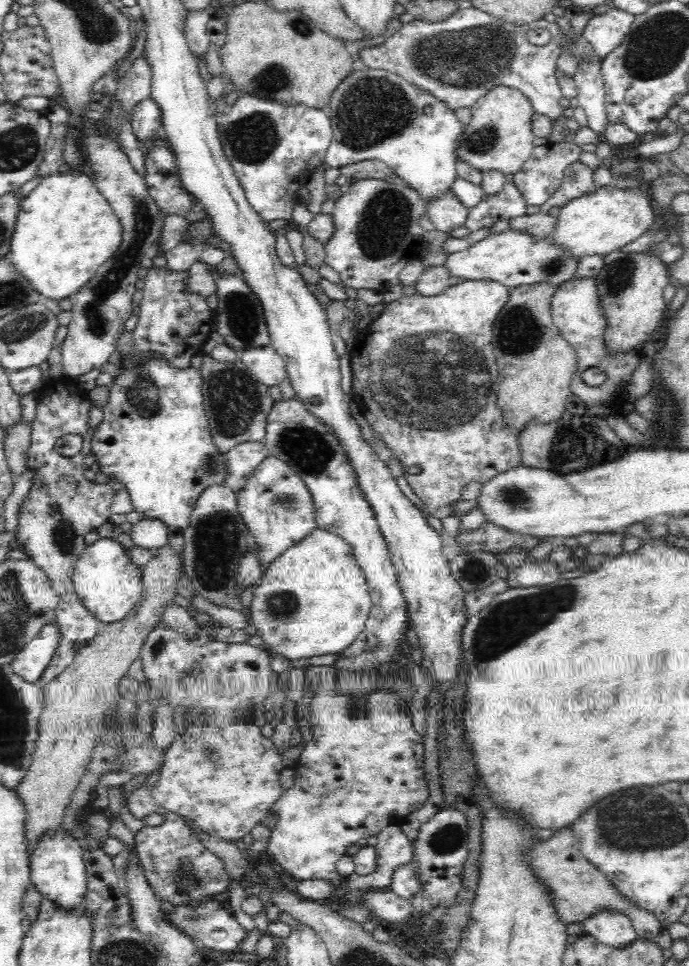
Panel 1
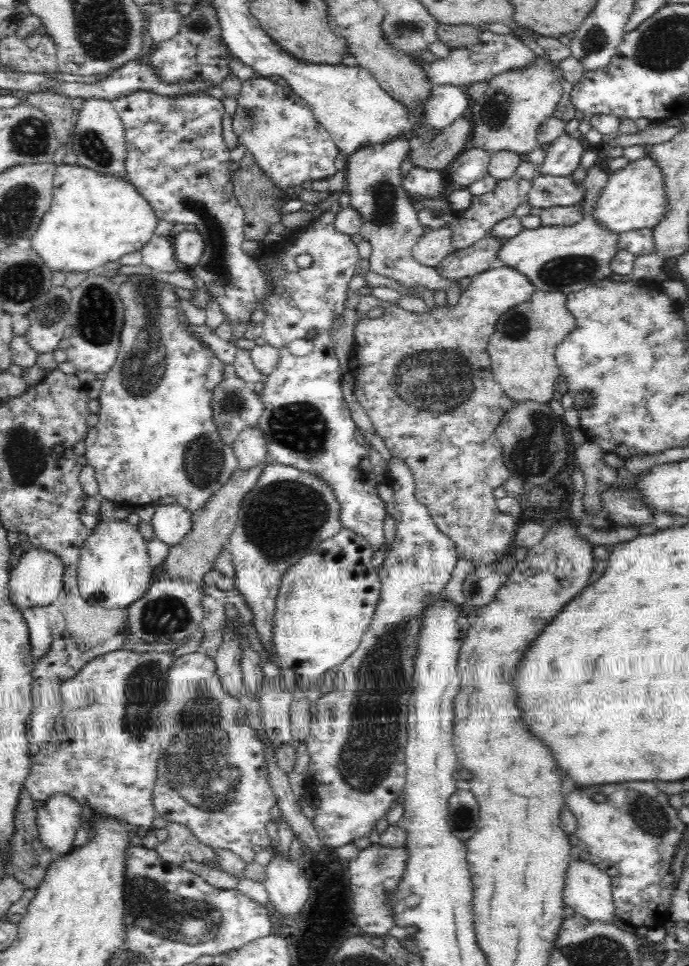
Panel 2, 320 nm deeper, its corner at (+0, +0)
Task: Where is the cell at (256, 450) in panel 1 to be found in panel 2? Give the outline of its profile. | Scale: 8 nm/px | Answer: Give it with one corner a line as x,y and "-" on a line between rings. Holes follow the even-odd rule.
257,427
242,430
232,444
238,468
242,472
264,465
267,458
267,444
263,432

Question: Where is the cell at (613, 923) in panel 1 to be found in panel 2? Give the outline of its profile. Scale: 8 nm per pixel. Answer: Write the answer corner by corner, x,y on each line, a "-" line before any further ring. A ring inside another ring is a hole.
572,860
564,888
564,904
594,922
616,922
610,878
592,864

